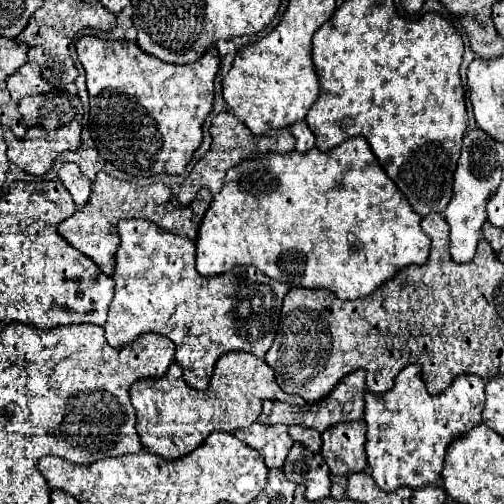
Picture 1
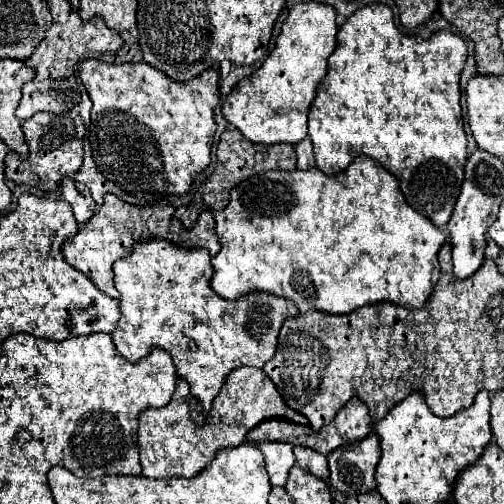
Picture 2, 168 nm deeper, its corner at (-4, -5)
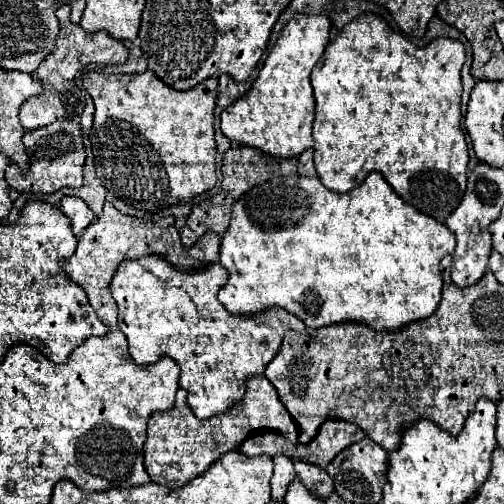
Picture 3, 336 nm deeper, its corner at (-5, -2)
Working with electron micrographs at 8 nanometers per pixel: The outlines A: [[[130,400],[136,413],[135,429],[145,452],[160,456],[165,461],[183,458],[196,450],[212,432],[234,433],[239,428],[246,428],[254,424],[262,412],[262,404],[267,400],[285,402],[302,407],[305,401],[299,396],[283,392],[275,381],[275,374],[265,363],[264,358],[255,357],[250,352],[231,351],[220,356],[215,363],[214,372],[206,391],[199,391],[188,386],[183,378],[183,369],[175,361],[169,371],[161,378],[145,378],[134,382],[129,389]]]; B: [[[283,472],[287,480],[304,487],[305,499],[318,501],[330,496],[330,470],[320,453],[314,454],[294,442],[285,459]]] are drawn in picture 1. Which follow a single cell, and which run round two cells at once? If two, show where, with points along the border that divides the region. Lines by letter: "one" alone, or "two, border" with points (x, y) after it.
A: one
B: one

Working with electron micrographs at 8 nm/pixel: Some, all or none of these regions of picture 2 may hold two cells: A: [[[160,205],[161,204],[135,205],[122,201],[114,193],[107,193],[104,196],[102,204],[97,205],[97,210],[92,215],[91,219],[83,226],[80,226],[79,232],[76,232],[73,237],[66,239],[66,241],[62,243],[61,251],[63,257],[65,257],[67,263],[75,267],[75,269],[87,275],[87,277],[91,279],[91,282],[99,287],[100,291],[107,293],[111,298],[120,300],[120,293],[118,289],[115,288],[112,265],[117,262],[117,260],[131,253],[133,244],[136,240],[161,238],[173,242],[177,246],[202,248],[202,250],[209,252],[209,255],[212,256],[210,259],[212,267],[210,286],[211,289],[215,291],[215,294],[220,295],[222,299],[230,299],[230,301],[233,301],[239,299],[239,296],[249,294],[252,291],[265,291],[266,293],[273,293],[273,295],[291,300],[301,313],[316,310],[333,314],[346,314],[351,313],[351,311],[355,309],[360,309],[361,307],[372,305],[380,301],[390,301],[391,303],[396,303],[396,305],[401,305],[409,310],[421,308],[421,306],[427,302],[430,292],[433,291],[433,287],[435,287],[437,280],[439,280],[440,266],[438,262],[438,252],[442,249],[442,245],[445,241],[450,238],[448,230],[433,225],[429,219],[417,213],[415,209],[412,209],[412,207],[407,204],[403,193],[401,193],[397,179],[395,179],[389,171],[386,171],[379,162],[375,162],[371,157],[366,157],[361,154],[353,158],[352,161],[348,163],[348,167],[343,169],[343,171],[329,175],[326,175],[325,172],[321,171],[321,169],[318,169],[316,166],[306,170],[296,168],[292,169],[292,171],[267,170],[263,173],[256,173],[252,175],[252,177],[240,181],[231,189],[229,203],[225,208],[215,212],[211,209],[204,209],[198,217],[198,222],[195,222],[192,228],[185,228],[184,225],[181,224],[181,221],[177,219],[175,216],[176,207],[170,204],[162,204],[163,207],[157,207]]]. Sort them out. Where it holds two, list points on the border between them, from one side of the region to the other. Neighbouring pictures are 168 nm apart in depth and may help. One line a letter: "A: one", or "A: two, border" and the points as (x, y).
A: two, border (213, 211), (214, 233), (219, 243), (219, 250), (212, 256)

